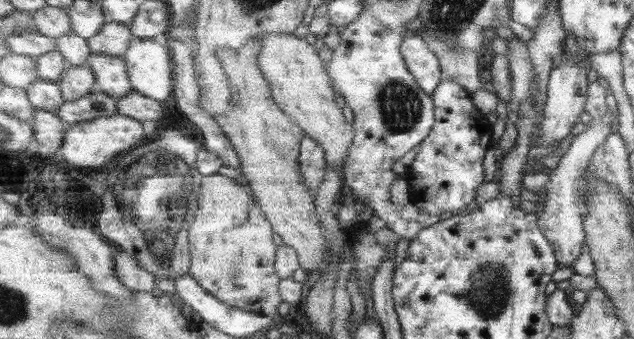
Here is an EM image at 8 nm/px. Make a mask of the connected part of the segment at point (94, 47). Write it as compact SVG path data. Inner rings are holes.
M112 21L102 27L98 36L88 39L88 44L93 54L123 57L130 51L134 37L130 25Z

